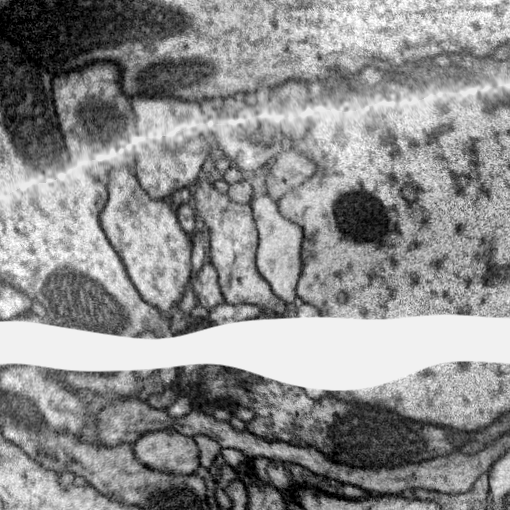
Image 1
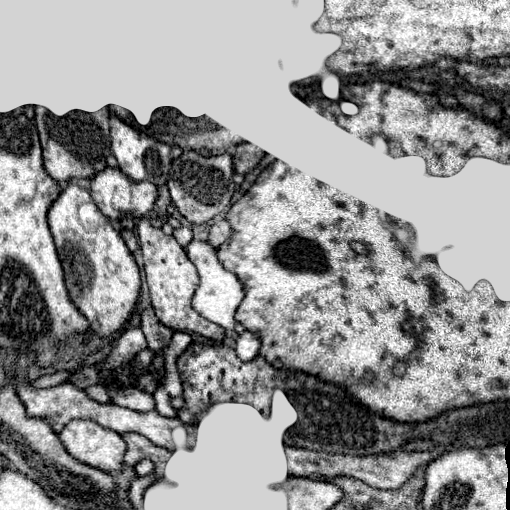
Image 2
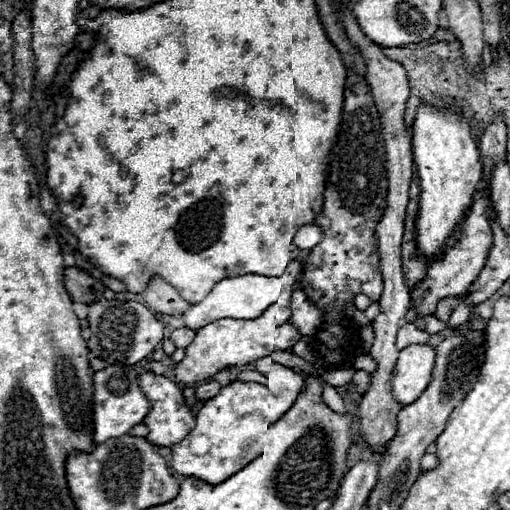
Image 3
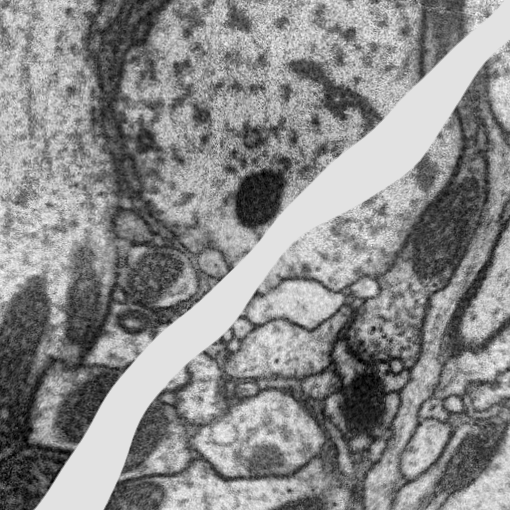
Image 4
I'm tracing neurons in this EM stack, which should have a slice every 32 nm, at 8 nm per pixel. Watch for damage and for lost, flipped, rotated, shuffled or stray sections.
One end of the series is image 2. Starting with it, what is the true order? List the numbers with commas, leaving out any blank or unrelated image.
2, 4, 3, 1

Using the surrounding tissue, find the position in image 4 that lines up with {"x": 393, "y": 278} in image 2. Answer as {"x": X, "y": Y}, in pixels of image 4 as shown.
{"x": 287, "y": 109}

